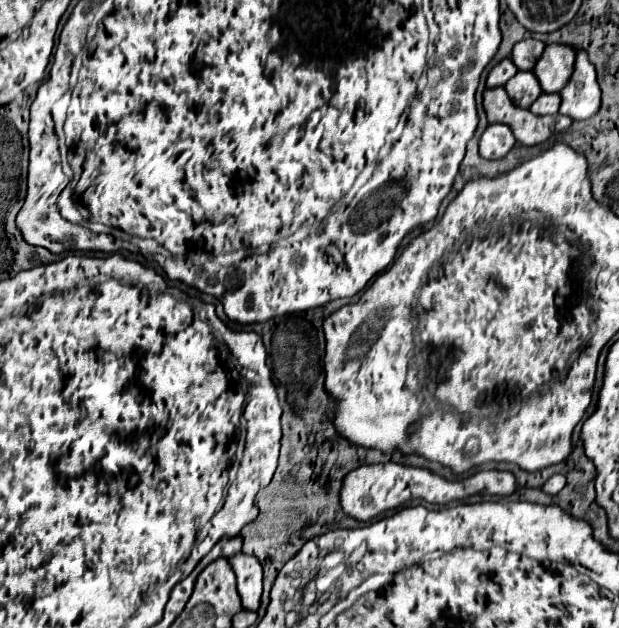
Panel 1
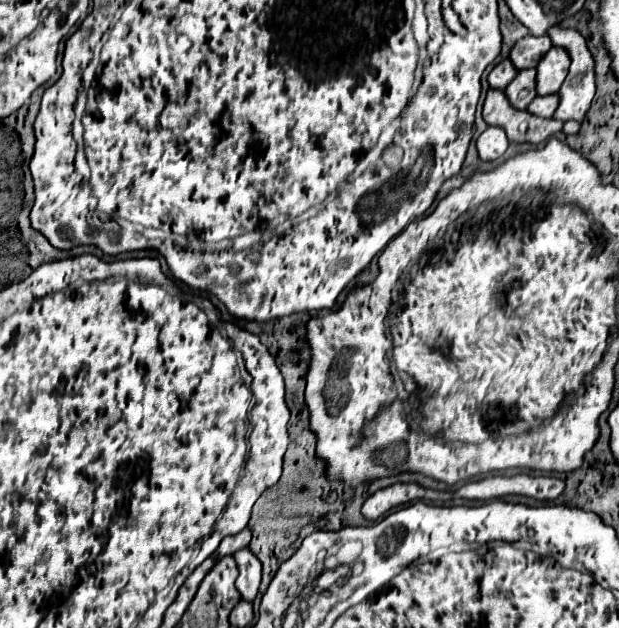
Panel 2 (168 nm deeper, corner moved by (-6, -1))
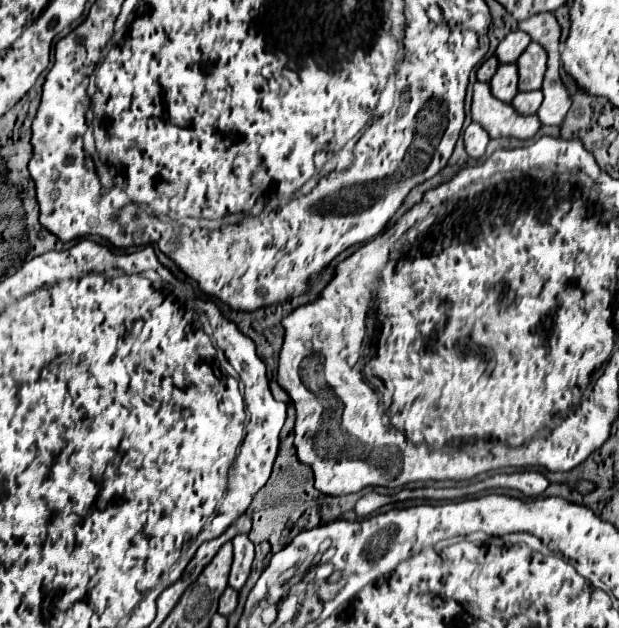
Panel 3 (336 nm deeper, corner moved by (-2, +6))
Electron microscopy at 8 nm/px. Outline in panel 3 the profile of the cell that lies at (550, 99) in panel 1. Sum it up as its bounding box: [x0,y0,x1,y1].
[512,90,542,114]

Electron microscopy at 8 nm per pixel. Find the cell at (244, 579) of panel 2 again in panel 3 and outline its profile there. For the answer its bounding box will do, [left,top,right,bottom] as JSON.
[228,534,254,590]

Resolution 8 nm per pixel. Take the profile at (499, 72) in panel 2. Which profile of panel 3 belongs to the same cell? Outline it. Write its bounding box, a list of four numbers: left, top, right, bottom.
[476,56,498,82]

